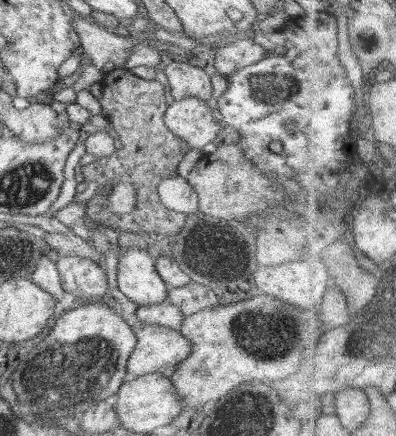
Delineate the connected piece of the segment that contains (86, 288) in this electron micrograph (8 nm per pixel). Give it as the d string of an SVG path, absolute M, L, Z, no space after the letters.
M62 255L55 263L61 278L62 288L66 292L74 294L78 298L78 302L98 300L108 291L106 270L94 262L94 259Z

